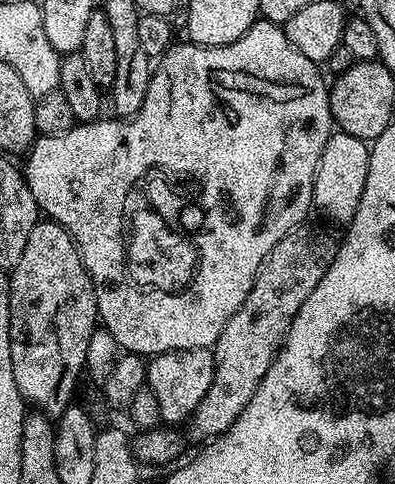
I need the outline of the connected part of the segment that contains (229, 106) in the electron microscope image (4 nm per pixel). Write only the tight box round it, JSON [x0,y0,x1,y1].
[24,21,332,357]

